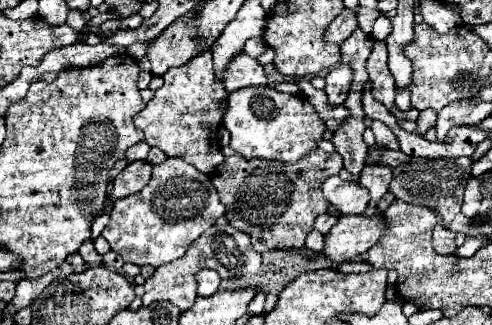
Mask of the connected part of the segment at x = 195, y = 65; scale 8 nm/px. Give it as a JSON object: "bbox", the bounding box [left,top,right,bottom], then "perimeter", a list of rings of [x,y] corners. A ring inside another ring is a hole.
{"bbox":[134,51,228,173],"perimeter":[[[202,51],[192,61],[170,67],[164,75],[164,85],[156,89],[146,109],[134,117],[134,125],[144,131],[144,141],[150,147],[162,149],[168,157],[182,157],[202,173],[212,173],[224,161],[218,145],[218,125],[222,121],[224,99],[228,97],[222,85],[216,85],[212,53]]]}

